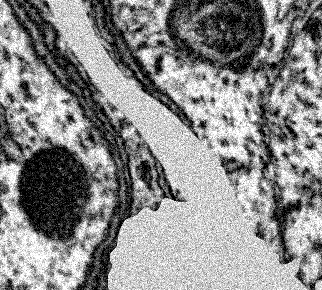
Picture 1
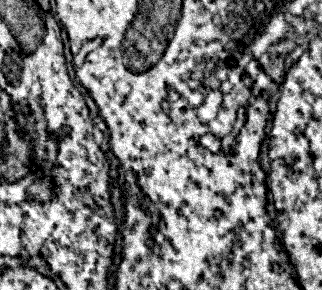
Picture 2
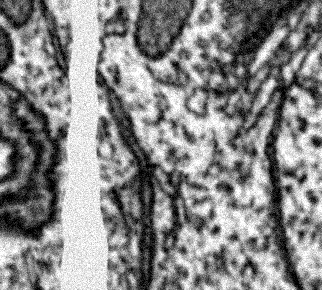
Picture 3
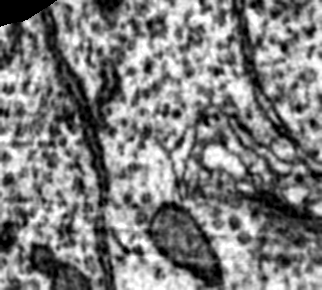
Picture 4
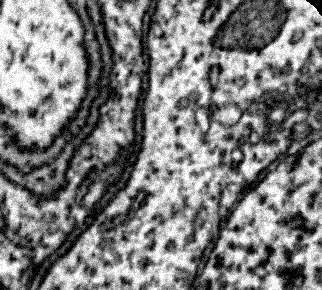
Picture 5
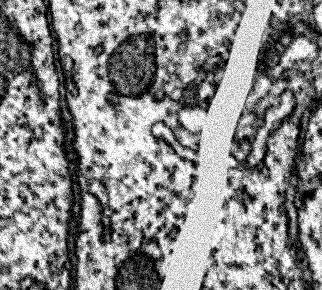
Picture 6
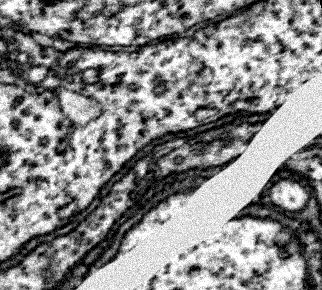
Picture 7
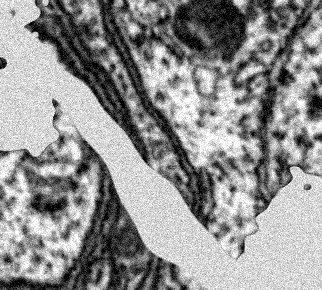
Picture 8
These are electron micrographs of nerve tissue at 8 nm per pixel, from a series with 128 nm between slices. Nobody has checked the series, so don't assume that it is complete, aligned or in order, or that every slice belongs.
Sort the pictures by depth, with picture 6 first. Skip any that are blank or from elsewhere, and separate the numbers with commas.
6, 4, 2, 3, 5, 7, 8, 1

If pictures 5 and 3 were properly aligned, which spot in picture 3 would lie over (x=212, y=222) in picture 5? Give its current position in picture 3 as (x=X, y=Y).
(x=260, y=178)

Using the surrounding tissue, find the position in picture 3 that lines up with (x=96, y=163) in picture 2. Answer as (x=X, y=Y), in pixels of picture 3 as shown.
(x=108, y=163)

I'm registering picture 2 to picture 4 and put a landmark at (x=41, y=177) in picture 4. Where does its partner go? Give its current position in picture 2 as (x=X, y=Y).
(x=39, y=160)

